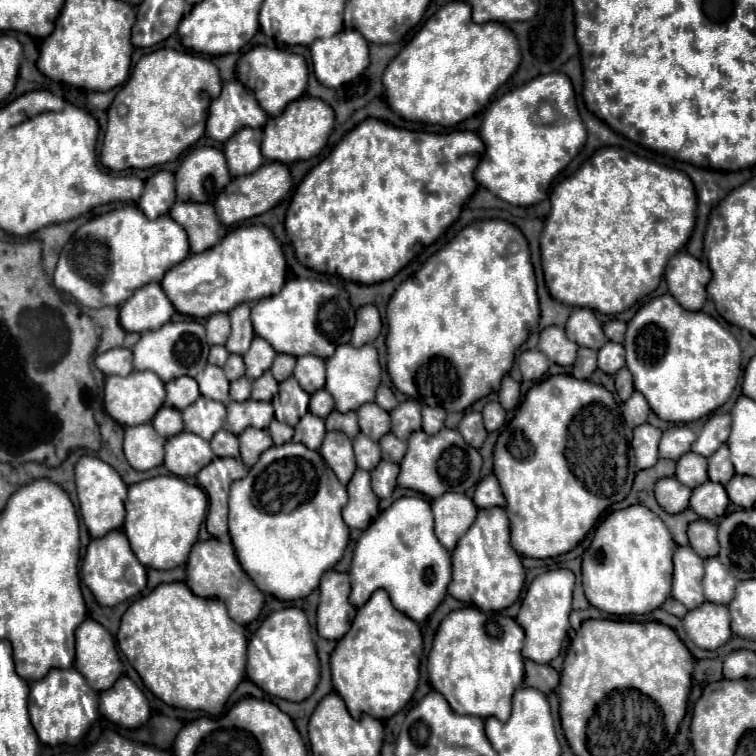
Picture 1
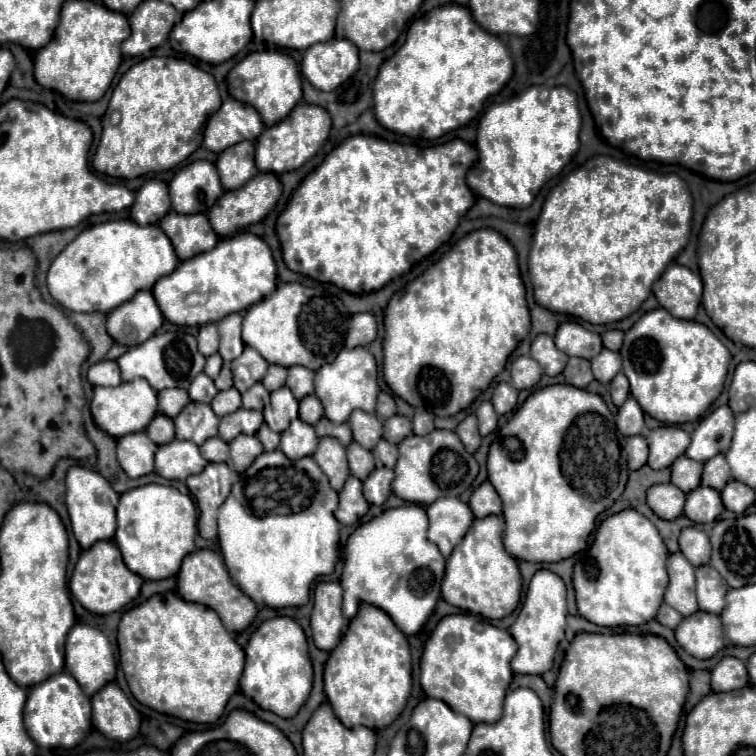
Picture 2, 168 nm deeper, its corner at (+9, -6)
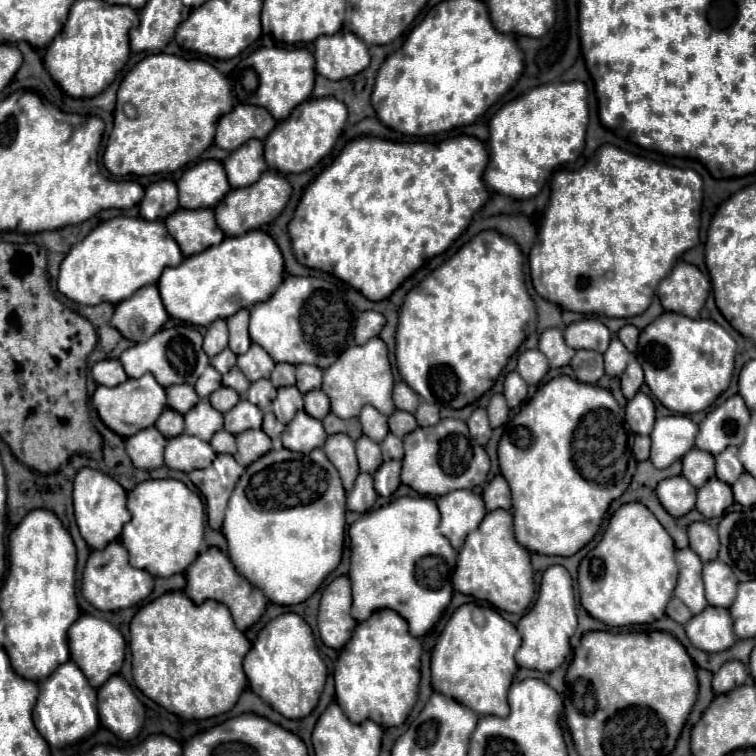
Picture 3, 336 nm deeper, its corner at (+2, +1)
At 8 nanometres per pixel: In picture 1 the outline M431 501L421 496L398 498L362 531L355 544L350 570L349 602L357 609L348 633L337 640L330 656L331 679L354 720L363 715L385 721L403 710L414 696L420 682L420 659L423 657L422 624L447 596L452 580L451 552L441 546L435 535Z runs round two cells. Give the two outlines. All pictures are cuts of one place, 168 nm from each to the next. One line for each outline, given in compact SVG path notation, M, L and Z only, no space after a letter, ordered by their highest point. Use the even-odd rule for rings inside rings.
M423 495L398 498L388 509L379 511L376 519L362 531L348 572L351 586L348 598L356 609L364 606L375 590L384 589L396 610L422 626L443 602L452 580L451 552L444 549L436 538L431 506L431 501Z
M384 589L375 590L364 606L357 608L351 629L341 640L337 640L329 662L333 689L342 697L346 709L354 720L360 720L363 715L368 715L384 722L403 710L413 700L412 697L420 682L422 645L422 626L396 610Z

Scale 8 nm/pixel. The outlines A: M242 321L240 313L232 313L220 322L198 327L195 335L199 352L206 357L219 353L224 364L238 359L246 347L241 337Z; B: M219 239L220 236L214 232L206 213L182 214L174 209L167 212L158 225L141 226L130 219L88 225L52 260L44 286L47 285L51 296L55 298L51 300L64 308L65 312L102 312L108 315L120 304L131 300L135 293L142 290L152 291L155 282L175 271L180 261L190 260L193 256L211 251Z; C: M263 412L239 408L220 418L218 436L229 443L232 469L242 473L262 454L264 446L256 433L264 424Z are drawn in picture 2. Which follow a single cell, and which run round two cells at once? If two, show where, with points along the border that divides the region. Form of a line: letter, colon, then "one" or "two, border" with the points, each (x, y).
A: two, border (217, 323), (219, 336), (218, 352)
B: two, border (158, 224), (171, 242), (171, 247), (179, 261)
C: two, border (255, 435), (239, 433), (228, 442)

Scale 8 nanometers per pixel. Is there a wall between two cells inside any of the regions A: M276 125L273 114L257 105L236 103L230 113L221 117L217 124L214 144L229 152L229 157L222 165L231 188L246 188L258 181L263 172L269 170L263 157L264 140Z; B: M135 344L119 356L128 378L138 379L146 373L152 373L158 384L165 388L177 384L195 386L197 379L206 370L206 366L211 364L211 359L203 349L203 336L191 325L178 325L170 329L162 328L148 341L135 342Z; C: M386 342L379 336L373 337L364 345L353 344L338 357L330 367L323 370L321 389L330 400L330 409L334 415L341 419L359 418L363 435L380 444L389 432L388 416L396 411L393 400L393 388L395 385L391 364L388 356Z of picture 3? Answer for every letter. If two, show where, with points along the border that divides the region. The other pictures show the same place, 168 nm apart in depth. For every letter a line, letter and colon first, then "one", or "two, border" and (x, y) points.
A: two, border (263, 142), (258, 138), (251, 137), (229, 152)
B: one
C: two, border (387, 416), (371, 404), (366, 404), (359, 412), (359, 417)

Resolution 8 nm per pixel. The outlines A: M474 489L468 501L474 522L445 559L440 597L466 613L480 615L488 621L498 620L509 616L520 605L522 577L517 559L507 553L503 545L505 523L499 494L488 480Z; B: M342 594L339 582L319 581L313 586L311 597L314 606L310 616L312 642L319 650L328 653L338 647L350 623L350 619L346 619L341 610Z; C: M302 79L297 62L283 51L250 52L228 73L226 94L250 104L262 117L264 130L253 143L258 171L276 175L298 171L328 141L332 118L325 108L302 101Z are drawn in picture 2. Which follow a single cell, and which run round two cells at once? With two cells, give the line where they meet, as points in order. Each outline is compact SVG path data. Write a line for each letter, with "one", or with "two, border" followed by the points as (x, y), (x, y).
A: two, border (501, 515), (491, 514), (474, 519)
B: one
C: two, border (302, 101), (298, 102), (286, 116), (264, 127)

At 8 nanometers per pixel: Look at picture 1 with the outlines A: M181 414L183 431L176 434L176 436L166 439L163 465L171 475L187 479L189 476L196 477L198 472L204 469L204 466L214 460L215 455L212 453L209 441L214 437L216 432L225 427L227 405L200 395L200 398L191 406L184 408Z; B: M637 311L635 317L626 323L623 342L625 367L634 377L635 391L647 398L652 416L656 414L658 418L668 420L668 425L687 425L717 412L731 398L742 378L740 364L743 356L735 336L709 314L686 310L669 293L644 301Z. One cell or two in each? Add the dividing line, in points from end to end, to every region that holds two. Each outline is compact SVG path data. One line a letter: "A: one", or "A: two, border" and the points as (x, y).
A: two, border (183, 431), (196, 433), (208, 441)
B: one

